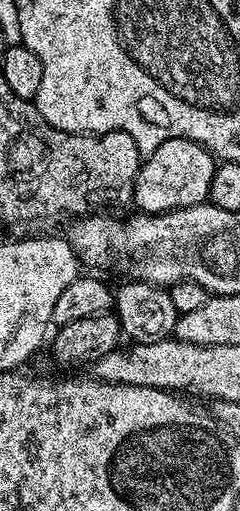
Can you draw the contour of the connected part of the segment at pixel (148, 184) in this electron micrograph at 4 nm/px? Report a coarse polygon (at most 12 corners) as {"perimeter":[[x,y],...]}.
{"perimeter":[[188,138],[140,161],[144,214],[204,205],[216,155]]}

